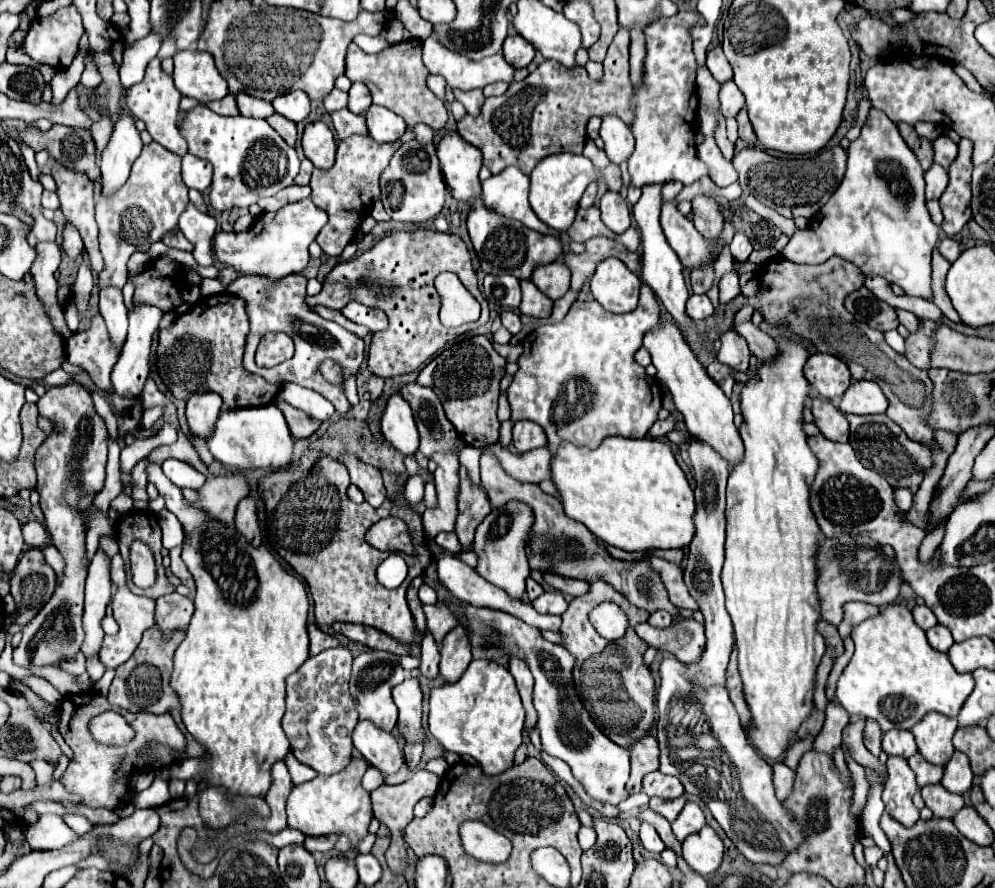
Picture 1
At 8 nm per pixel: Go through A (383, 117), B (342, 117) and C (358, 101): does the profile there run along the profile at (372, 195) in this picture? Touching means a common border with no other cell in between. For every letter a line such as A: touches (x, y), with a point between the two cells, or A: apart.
A: touches (381, 142)
B: touches (353, 134)
C: apart

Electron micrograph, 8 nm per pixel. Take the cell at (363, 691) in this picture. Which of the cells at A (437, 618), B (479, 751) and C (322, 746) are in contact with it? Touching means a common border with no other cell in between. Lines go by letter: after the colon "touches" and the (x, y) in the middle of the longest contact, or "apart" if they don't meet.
A: apart
B: apart
C: touches (350, 691)

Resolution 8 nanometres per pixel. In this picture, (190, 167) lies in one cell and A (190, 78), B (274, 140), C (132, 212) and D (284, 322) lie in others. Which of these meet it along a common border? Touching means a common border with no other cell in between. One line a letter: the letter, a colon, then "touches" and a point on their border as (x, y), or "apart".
A: apart
B: touches (207, 161)
C: touches (181, 174)
D: apart

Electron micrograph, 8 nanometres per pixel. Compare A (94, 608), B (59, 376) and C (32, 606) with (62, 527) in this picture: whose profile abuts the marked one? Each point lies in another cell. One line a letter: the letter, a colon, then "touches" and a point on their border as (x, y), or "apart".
A: touches (83, 609)
B: touches (58, 386)
C: touches (39, 610)

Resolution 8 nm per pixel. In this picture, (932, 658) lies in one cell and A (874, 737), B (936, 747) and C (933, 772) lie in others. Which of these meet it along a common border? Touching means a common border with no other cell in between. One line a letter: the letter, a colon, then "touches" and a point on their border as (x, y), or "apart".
A: touches (876, 722)
B: touches (935, 713)
C: apart

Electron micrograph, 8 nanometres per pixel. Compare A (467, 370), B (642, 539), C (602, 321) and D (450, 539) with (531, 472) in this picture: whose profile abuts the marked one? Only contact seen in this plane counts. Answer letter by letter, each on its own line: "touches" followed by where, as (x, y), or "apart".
A: touches (490, 445)
B: touches (550, 467)
C: touches (549, 450)
D: apart

